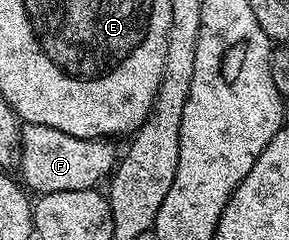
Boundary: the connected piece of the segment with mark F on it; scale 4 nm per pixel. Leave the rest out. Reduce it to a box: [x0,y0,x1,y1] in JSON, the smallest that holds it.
[19,123,118,195]

